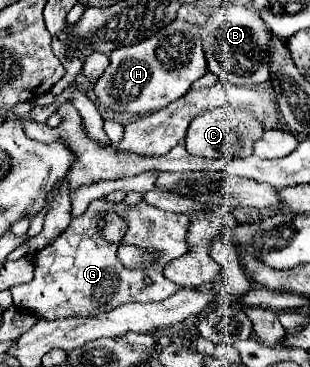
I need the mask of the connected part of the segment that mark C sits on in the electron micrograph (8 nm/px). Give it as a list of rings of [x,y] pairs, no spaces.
[[[214,109],[214,111],[200,113],[192,121],[192,125],[186,133],[186,151],[190,155],[208,157],[208,159],[248,157],[248,155],[252,155],[252,147],[262,137],[262,133],[264,133],[264,127],[258,121],[254,121],[254,117],[250,117],[250,113],[232,111],[232,109]]]

